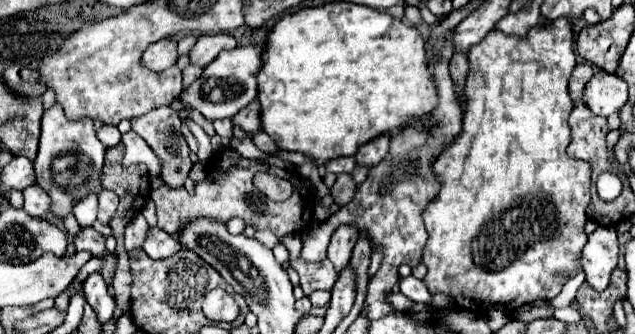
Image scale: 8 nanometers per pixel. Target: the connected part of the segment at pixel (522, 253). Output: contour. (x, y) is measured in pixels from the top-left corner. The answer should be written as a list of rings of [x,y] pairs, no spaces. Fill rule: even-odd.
[[[557,18],[549,20],[545,24],[535,24],[533,30],[529,30],[525,36],[513,36],[513,34],[503,34],[501,30],[491,30],[479,44],[471,46],[467,52],[469,60],[469,72],[465,80],[465,92],[467,92],[467,110],[463,114],[463,132],[459,138],[437,158],[435,162],[435,174],[441,180],[441,190],[435,196],[433,202],[427,204],[423,212],[423,222],[425,230],[429,234],[427,246],[423,250],[423,262],[427,264],[427,276],[425,276],[425,286],[429,288],[431,294],[443,292],[447,294],[457,306],[467,308],[467,310],[481,310],[485,312],[487,306],[505,306],[515,302],[515,306],[535,302],[539,298],[555,298],[563,284],[579,274],[581,268],[581,250],[587,244],[587,234],[585,234],[585,222],[587,214],[585,208],[589,206],[591,200],[591,166],[583,160],[575,160],[567,156],[567,146],[569,146],[569,124],[567,118],[573,110],[573,100],[569,98],[569,78],[575,68],[575,52],[573,52],[573,24],[569,18]]]

